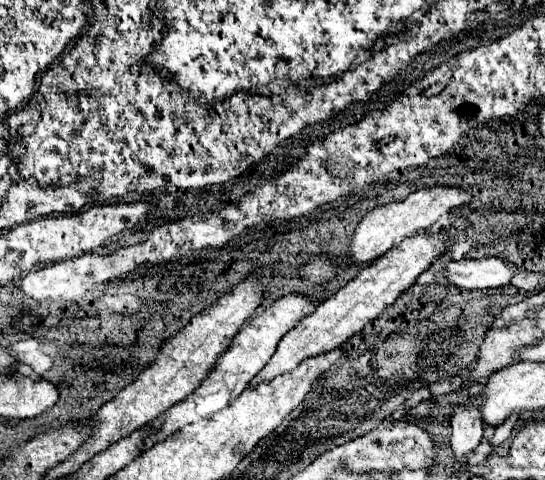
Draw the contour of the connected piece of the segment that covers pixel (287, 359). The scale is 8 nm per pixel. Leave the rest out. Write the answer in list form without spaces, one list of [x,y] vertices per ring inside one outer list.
[[[419,234],[419,236],[411,236],[407,240],[403,240],[401,246],[391,248],[391,252],[387,252],[387,256],[371,262],[367,268],[363,268],[351,282],[347,282],[347,286],[343,286],[341,290],[337,290],[335,294],[331,294],[327,300],[323,300],[313,314],[305,316],[297,328],[291,328],[279,342],[273,358],[263,366],[263,370],[249,382],[249,388],[259,386],[265,380],[271,380],[279,374],[291,372],[293,368],[297,368],[305,358],[309,356],[319,356],[319,354],[327,354],[333,348],[341,346],[343,342],[347,342],[351,336],[355,336],[357,332],[363,330],[363,326],[367,322],[373,322],[385,306],[393,304],[395,298],[407,290],[409,286],[415,284],[417,276],[421,272],[425,272],[429,268],[429,264],[445,250],[443,238],[441,236],[427,236],[427,234]]]

